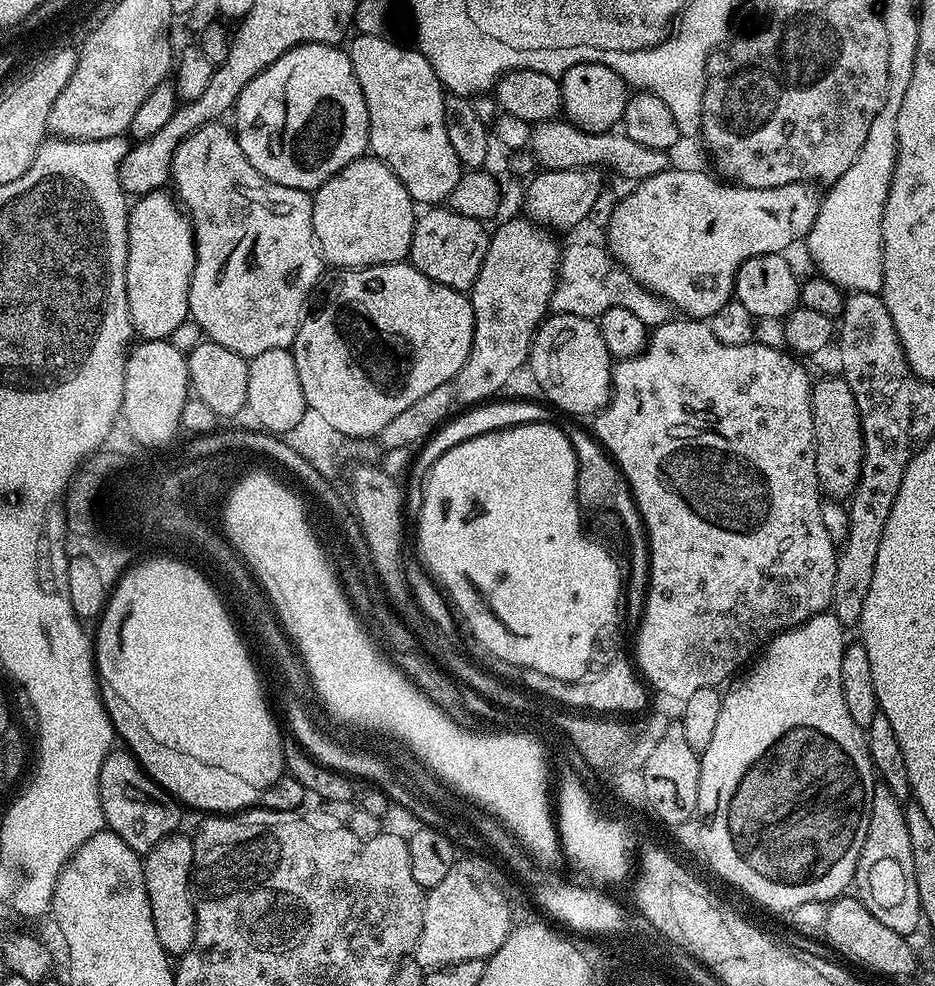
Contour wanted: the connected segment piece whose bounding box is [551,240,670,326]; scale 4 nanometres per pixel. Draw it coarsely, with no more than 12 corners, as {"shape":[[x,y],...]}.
{"shape":[[603,243],[564,244],[553,305],[599,318],[621,308],[649,326],[670,305]]}

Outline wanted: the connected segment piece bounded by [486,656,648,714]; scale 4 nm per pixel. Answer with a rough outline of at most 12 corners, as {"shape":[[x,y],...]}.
{"shape":[[488,656],[529,693],[600,714],[636,712],[648,700],[633,661],[614,658],[583,682]]}

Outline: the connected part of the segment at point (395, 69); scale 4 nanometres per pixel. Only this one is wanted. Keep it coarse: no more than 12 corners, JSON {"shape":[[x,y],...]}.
{"shape":[[388,36],[346,51],[368,147],[417,205],[447,201],[462,165],[446,89]]}

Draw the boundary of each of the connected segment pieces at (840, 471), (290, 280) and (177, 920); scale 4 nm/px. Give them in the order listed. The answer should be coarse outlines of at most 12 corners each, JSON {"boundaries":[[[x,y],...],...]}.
{"boundaries":[[[839,375],[812,386],[816,473],[829,497],[860,481],[864,435]],[[231,127],[171,183],[196,238],[188,310],[242,357],[291,349],[319,285],[312,196]],[[193,837],[143,857],[154,930],[172,958],[196,937]]]}

